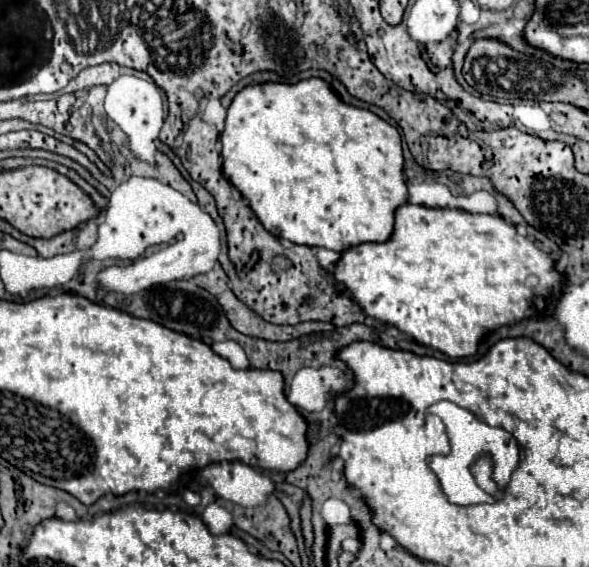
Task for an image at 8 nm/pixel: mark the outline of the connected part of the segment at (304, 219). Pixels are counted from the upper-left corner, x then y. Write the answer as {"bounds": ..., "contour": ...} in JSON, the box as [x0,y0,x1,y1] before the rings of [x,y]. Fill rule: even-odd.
{"bounds":[219,78,407,252],"contour":[[[307,78],[297,84],[263,82],[245,86],[227,108],[219,142],[225,178],[249,200],[251,210],[271,234],[293,244],[343,252],[347,246],[363,242],[385,242],[395,222],[395,206],[407,202],[397,128],[369,110],[345,104],[321,78]]]}

